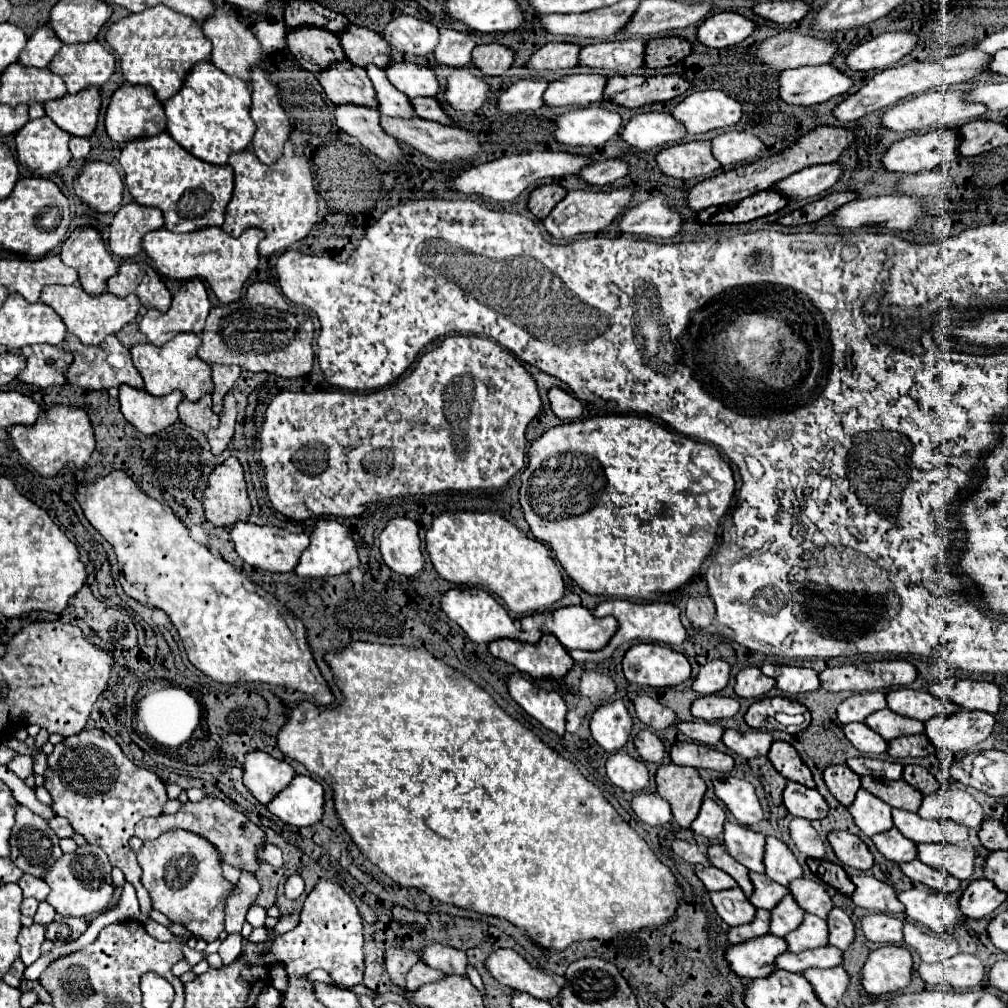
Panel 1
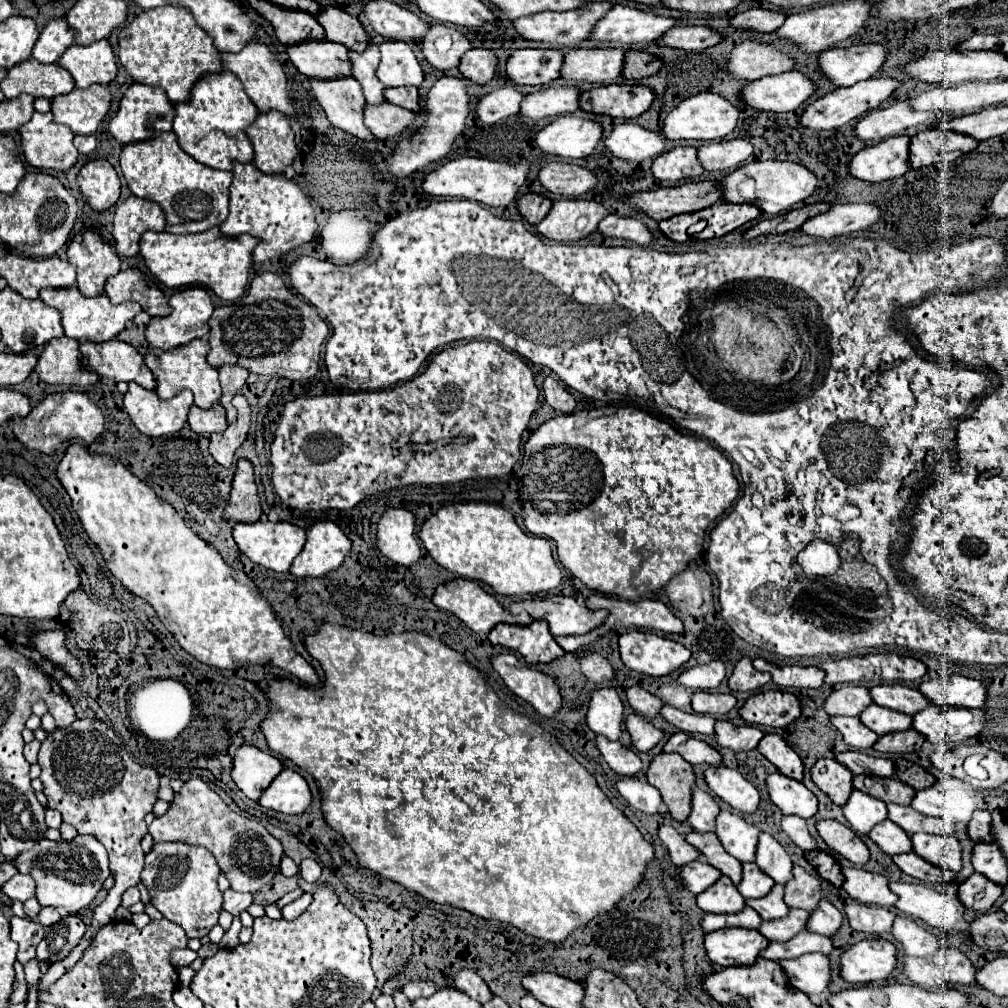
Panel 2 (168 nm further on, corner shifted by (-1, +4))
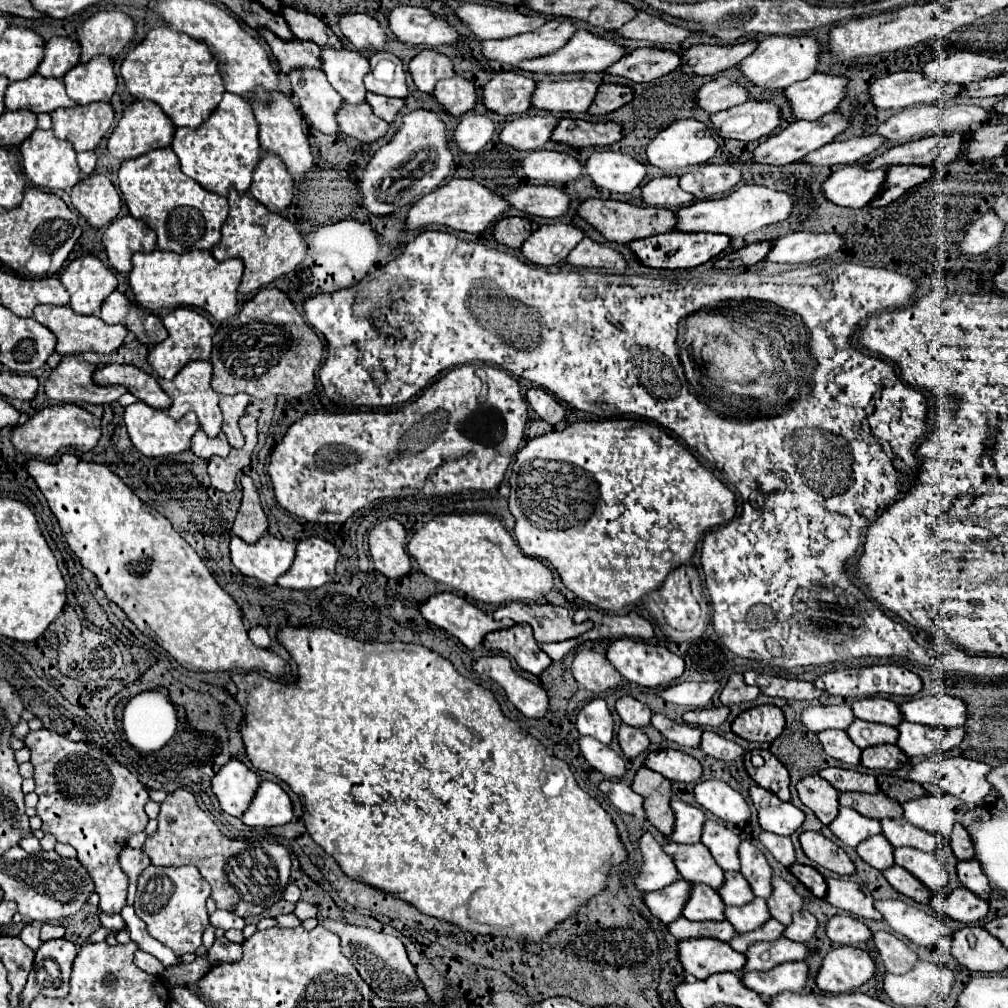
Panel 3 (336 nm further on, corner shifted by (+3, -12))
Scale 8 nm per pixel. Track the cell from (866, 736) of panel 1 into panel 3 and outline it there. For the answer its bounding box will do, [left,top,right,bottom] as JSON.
[818,730,860,766]

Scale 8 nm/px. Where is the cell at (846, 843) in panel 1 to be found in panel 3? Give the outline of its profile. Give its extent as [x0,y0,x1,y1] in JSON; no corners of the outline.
[800,832,856,874]

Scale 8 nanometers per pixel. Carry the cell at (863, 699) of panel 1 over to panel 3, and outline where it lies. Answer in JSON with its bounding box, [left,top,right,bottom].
[800,704,854,732]

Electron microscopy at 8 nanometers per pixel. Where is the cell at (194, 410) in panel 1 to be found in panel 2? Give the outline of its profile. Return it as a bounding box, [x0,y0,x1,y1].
[188,402,226,436]

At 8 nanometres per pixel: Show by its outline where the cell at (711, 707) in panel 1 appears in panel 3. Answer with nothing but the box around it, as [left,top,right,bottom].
[682,706,730,726]

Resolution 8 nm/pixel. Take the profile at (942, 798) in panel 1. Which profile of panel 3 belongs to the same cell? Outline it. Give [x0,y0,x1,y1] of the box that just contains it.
[902,794,954,840]

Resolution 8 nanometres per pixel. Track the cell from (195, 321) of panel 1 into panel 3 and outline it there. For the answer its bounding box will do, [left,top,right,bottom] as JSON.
[148,308,216,380]

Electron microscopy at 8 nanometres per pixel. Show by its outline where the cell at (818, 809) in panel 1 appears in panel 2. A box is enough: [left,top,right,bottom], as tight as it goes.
[766,772,818,818]

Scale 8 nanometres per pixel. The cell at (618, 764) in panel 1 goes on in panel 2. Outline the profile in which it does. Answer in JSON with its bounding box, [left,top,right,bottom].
[596,736,642,776]

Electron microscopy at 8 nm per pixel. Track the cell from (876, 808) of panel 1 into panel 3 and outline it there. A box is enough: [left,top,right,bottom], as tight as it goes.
[828,808,880,848]

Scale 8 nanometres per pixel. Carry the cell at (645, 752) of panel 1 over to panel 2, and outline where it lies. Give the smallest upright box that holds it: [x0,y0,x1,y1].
[626,714,662,752]

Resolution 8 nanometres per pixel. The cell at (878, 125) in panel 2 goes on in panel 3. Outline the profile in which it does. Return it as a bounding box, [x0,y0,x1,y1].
[800,136,886,166]

